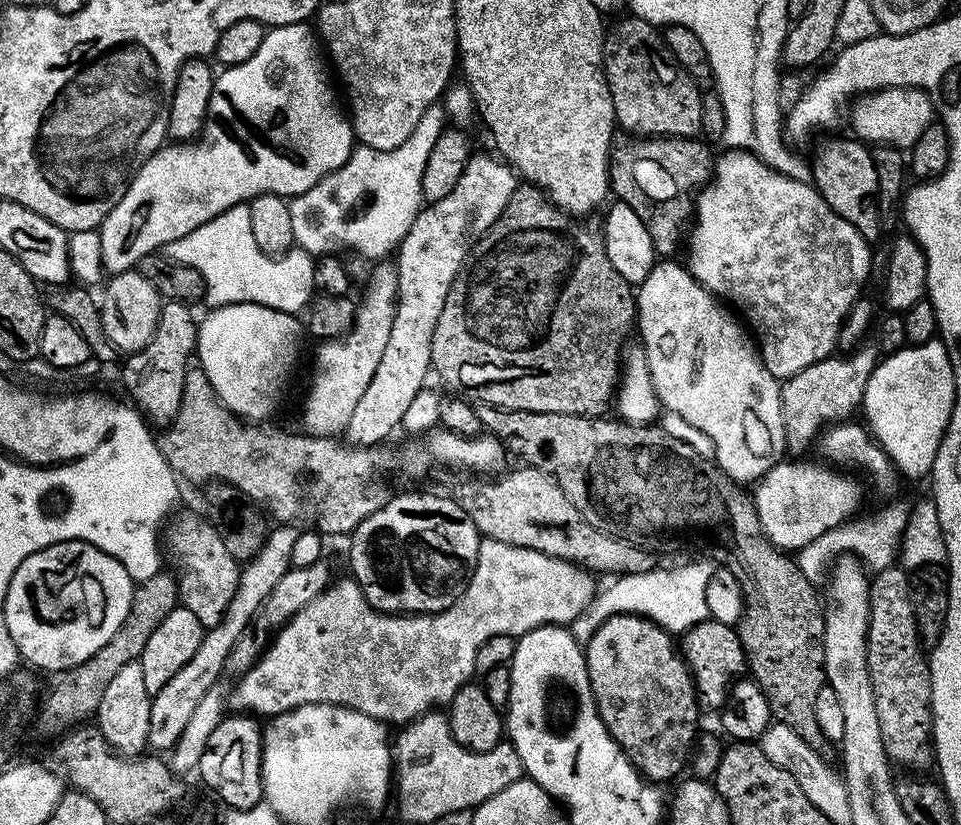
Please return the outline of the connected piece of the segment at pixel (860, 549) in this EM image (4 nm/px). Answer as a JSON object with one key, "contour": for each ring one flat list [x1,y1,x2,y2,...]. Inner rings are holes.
{"contour":[[900,499,887,503,890,505,882,509,881,512,866,517,865,520,856,518,851,522,841,524,839,528,832,528,826,534,822,534,822,538,818,538,814,542,810,542,806,547,799,549,795,562,802,570,804,577,813,582,819,581,819,576,824,571,824,575,829,571,830,565,833,563,831,560,835,556,842,555,843,552,849,552,852,555,849,557,858,558,859,563,872,574,893,567,897,563,900,554,902,534,906,530,906,522,910,518,910,510,913,506,911,499]]}

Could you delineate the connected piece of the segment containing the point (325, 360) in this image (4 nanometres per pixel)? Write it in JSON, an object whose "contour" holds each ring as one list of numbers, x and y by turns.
{"contour":[[380,262,371,269,366,281,368,297,359,301,356,309,356,321,345,336,337,336,334,340,317,343,316,357,312,360,312,377,308,380,308,393,304,396,304,428,310,436,331,436,343,433,348,427,350,417,354,414,358,402,366,386,370,386,370,378,374,378,374,370,378,370,378,362,386,350,386,341,390,338,390,326,394,326,396,313,396,266,392,262]]}

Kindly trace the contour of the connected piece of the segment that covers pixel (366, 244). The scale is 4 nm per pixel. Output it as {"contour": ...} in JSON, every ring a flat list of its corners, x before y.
{"contour":[[434,103,428,107,426,114,422,114,422,118,418,118,418,126,414,126,414,134,410,134,410,138,406,138,402,146,394,150,353,147,350,158,346,158,341,168,335,168,317,184,310,186,310,190,288,200,293,241,309,254,332,254,340,250,336,248,349,248,352,254,365,261,383,261,387,257,384,255,388,251,389,255,393,248,403,240,425,203,422,192,423,171,430,150,433,150,435,142,445,129,444,109,439,103]]}

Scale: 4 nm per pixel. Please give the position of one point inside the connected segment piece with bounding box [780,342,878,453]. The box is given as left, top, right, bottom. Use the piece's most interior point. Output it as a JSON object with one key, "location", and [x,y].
{"location":[830,391]}

